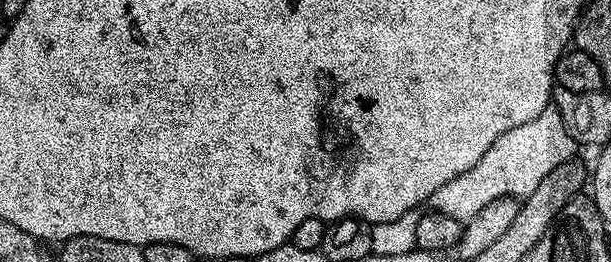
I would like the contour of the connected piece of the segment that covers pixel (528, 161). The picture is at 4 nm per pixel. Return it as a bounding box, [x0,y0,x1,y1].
[431,107,579,223]

